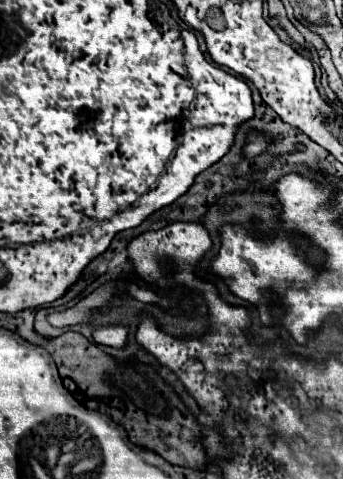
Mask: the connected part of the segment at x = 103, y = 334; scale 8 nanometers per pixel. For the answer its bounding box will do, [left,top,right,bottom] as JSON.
[92,323,128,349]

